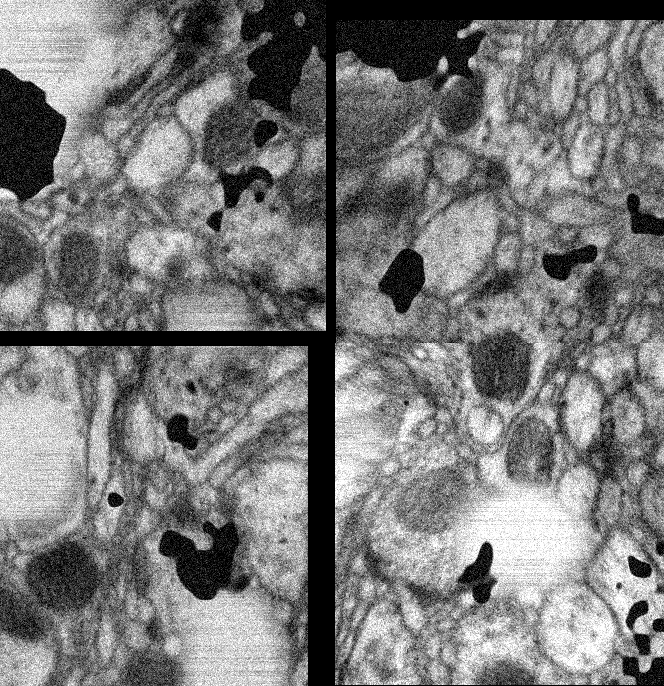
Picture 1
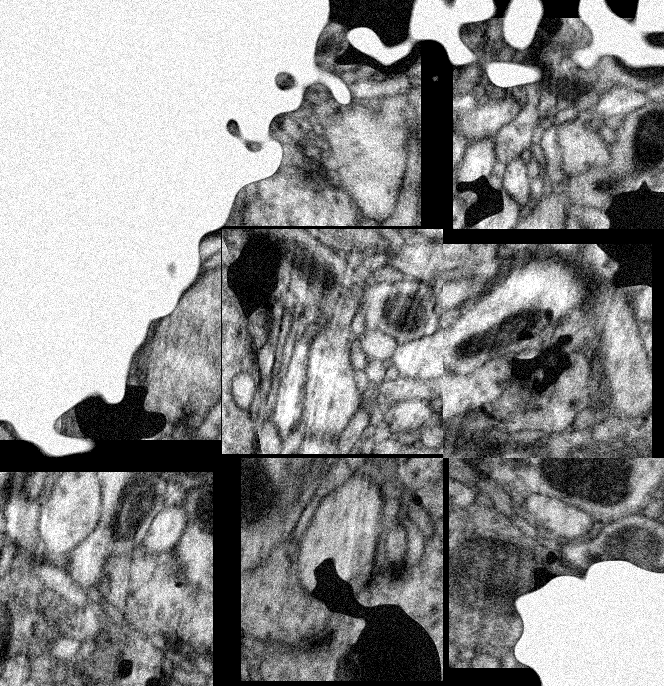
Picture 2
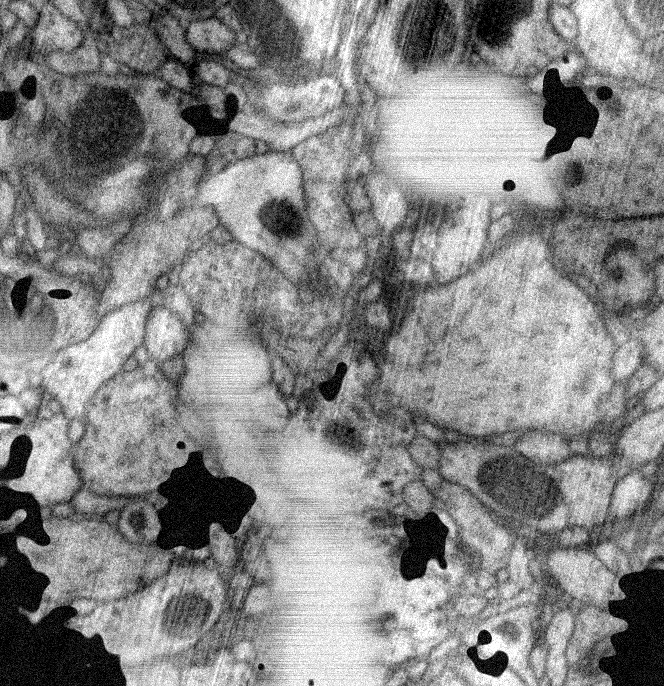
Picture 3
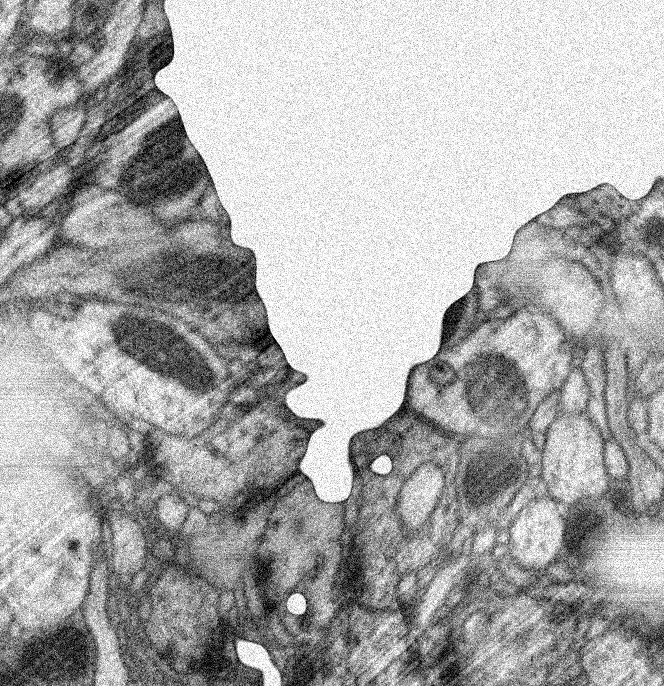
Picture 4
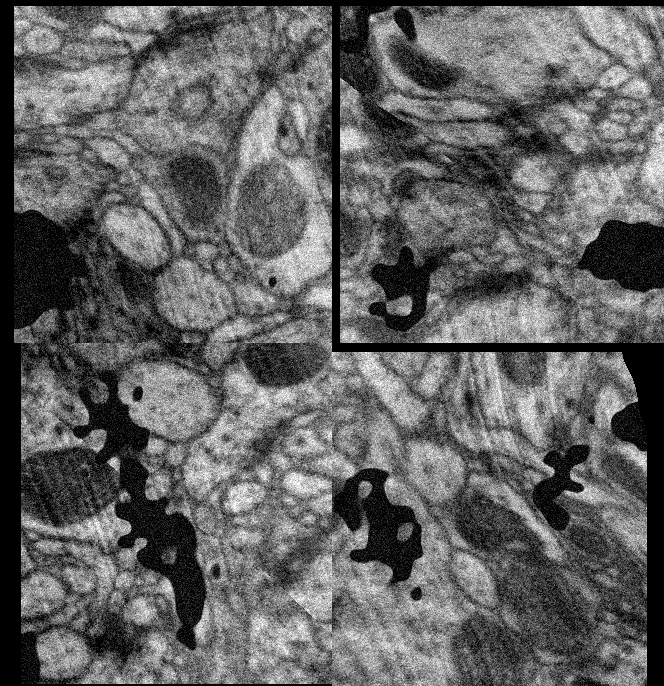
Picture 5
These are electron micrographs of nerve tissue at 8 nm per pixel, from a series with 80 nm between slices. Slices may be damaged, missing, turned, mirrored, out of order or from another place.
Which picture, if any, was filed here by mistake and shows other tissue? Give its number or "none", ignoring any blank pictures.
3

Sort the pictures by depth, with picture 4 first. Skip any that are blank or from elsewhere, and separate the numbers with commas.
4, 5, 1, 2

